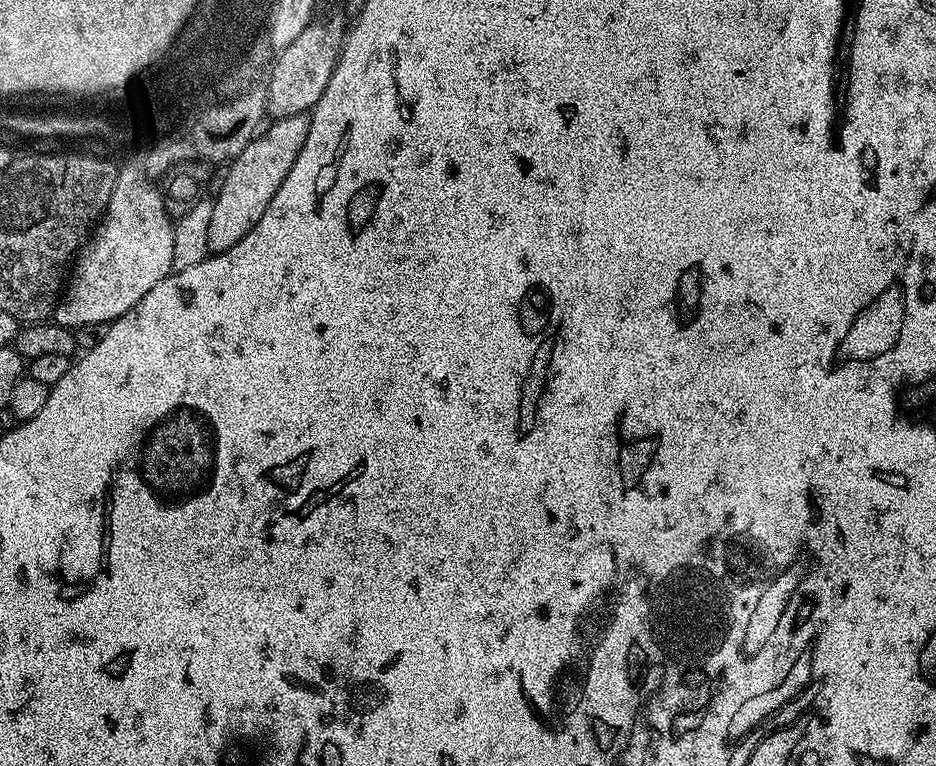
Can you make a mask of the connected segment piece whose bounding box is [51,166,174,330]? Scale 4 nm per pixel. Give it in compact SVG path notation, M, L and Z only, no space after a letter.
M137 166L121 167L116 174L116 185L110 194L110 202L104 208L102 219L93 227L81 249L74 257L70 279L52 309L51 319L64 328L78 329L91 324L111 324L122 314L131 312L158 282L172 275L174 269L174 222L164 205L164 194L152 184L146 172Z

